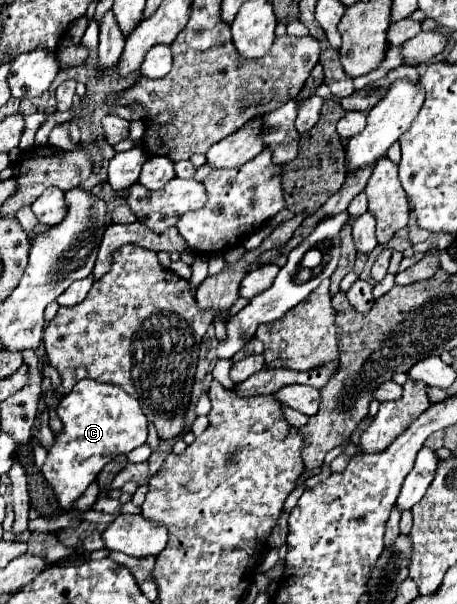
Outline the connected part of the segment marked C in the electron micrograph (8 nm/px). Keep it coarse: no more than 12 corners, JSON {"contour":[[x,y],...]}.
{"contour":[[90,379],[60,399],[42,475],[68,511],[106,463],[146,441],[124,389]]}

